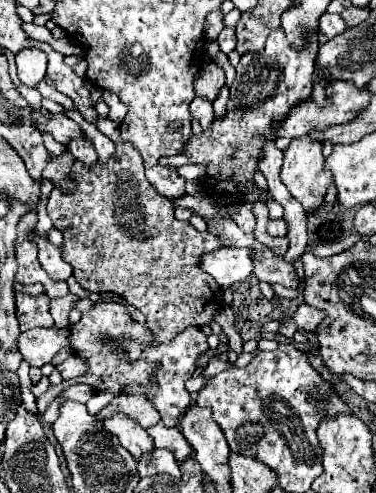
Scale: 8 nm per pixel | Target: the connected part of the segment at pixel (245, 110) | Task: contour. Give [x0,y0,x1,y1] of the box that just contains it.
[185,27,319,235]

